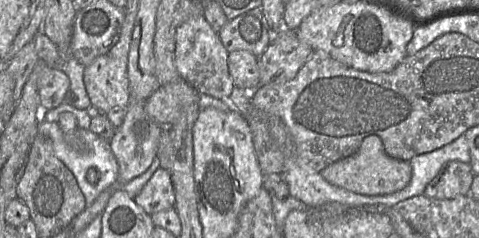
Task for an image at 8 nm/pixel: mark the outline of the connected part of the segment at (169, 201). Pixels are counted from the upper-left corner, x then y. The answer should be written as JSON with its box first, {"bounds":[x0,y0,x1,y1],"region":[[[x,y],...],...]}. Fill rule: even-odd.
{"bounds":[134,168,175,215],"region":[[[158,168],[134,200],[150,215],[174,208],[175,192],[170,171]]]}

